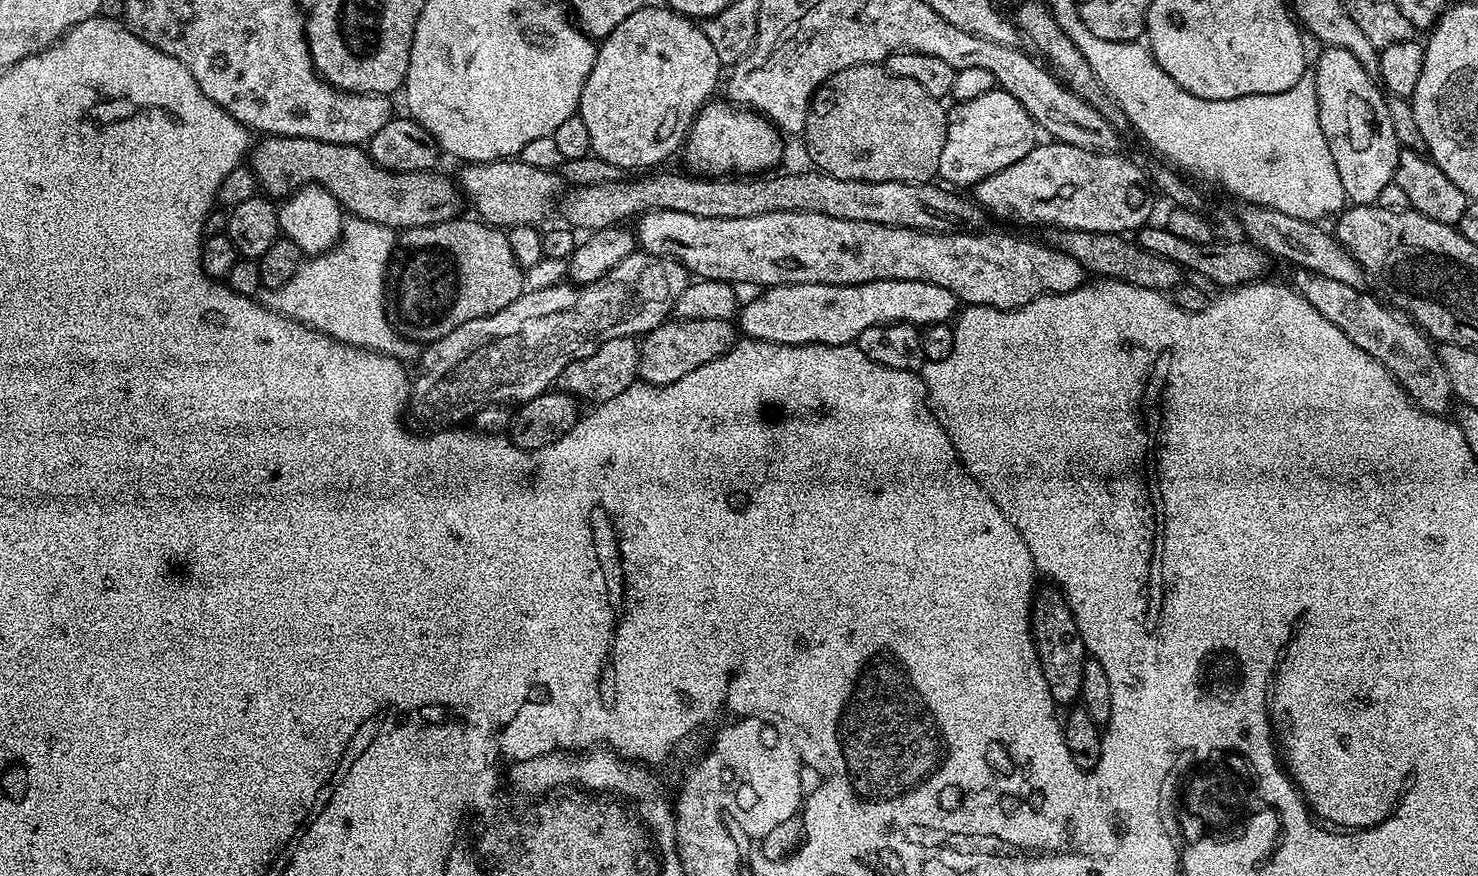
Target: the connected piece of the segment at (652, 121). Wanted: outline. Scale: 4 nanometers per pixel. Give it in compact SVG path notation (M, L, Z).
M667 6L634 10L626 22L618 22L612 33L599 41L596 61L580 95L578 114L586 122L586 130L590 130L592 152L622 170L652 170L663 165L660 163L667 156L674 155L679 148L681 151L698 109L717 95L720 71L718 52L695 19L673 12Z

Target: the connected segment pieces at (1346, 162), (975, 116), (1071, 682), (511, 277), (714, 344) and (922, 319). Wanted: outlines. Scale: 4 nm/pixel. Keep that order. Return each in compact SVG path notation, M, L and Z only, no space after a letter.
M1329 47L1323 51L1314 69L1322 134L1330 146L1334 166L1338 166L1338 178L1342 178L1345 197L1353 205L1376 204L1379 196L1396 179L1396 167L1402 151L1390 122L1388 100L1373 73L1364 69L1354 54Z
M995 86L988 93L976 98L962 100L947 109L946 146L942 146L942 158L938 162L938 176L945 185L964 187L975 186L986 178L1014 166L1034 147L1032 128L1034 121L1031 114L1014 98L1014 94Z
M1055 586L1039 589L1032 601L1030 627L1032 639L1036 646L1036 658L1042 666L1042 674L1050 686L1050 694L1057 705L1071 705L1080 700L1080 687L1084 673L1086 649L1082 642L1082 634L1076 625L1076 615L1070 610L1068 599Z
M479 218L464 219L447 220L425 228L409 228L399 233L386 277L386 308L401 337L413 342L441 340L450 334L450 330L462 326L462 322L494 314L524 295L526 272L514 258L514 250L510 250L507 231L485 224Z
M694 318L693 320L669 319L652 332L644 333L639 341L639 379L646 384L669 384L678 382L682 374L706 366L714 358L726 354L738 342L738 328L732 320L718 318Z
M875 280L865 284L778 284L768 286L763 289L761 296L756 296L752 301L745 303L738 313L738 328L747 339L765 340L771 344L850 344L866 330L866 326L878 326L879 324L915 324L923 326L925 324L942 324L951 321L958 312L958 301L950 290L942 286L934 286L930 282L918 282L917 280Z

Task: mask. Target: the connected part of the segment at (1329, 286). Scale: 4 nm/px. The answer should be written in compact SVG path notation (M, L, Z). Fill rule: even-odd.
M1304 268L1293 271L1291 287L1318 310L1324 318L1334 322L1348 338L1370 358L1382 362L1386 370L1400 383L1408 399L1433 414L1447 413L1448 403L1453 403L1454 393L1446 372L1436 361L1436 353L1430 345L1427 335L1415 323L1407 319L1399 320L1384 304L1379 304L1364 288L1342 286L1342 282L1334 282L1334 278L1319 276L1316 272L1307 272Z

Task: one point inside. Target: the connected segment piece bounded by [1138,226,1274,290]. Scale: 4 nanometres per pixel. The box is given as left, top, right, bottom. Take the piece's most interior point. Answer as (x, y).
(1230, 264)

